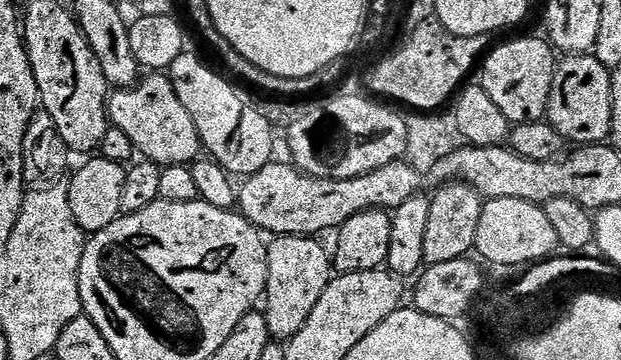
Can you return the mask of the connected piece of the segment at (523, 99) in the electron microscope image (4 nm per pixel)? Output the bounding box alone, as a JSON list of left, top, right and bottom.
[480,39,558,125]

